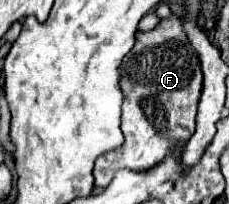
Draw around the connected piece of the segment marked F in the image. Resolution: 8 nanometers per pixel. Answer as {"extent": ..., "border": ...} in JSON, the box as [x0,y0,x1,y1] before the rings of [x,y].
{"extent":[93,16,203,188],"border":[[[179,16],[161,20],[151,32],[139,32],[135,50],[125,60],[125,142],[95,160],[93,176],[97,188],[107,188],[119,168],[145,170],[159,164],[177,140],[189,140],[195,132],[197,104],[203,88],[199,56],[187,40]]]}

